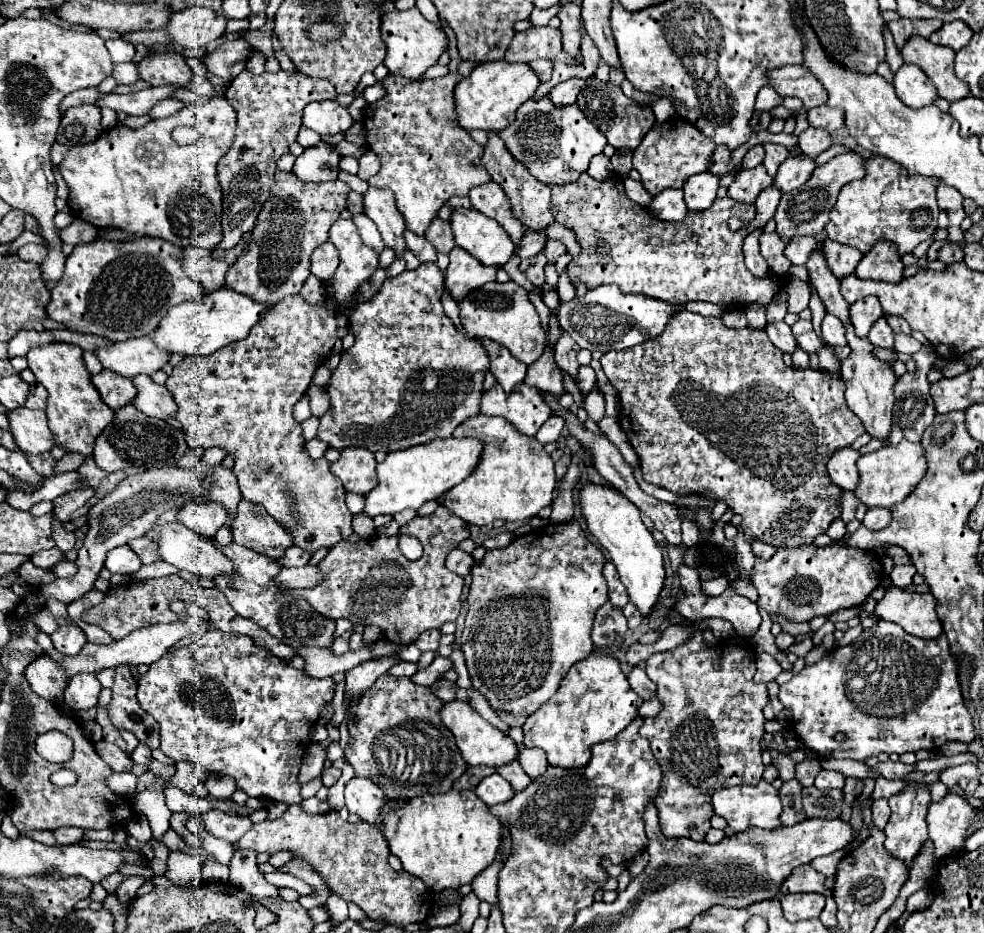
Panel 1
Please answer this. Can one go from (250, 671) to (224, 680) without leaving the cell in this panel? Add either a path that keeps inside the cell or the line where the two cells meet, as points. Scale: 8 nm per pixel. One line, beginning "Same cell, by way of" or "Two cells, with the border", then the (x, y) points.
Same cell, by way of (231, 676), (226, 681)

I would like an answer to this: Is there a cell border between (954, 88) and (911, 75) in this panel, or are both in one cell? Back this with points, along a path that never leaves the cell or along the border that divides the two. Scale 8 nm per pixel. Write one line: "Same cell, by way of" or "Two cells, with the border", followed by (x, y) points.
Two cells, with the border (904, 63), (917, 65), (930, 78), (930, 81), (934, 84), (935, 90), (938, 92), (939, 96)

